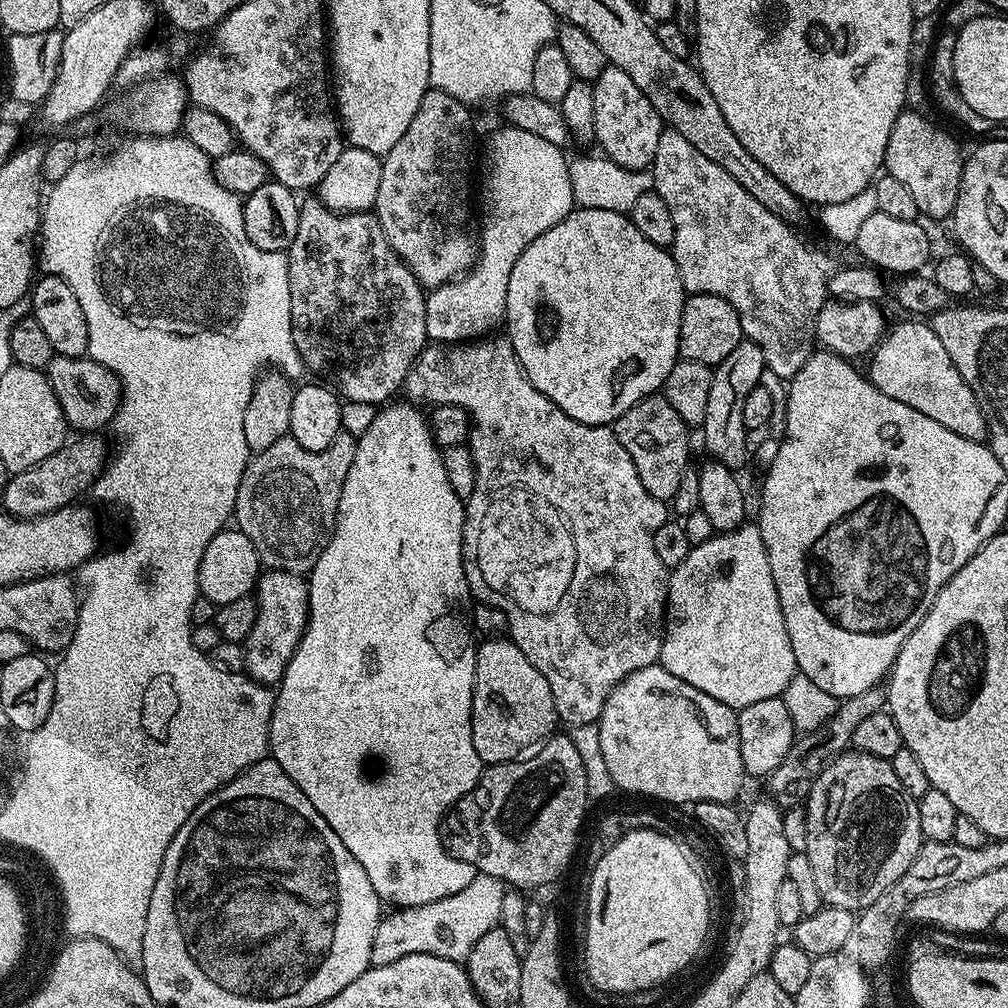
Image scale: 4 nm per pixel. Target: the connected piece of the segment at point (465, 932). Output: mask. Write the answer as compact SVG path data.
M477 874L458 894L450 894L450 898L438 898L438 902L430 902L413 908L396 908L383 917L374 930L374 946L370 946L371 967L390 966L390 962L398 962L406 954L434 954L438 958L467 961L470 950L474 950L474 942L486 934L486 930L497 927L502 914L502 898L506 886L493 876Z

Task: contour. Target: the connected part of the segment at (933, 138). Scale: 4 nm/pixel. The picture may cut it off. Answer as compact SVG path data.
M920 110L901 112L890 130L890 142L886 142L884 168L887 175L898 178L910 190L921 217L947 221L958 202L966 156L963 151L960 153L959 142L946 129L924 115Z

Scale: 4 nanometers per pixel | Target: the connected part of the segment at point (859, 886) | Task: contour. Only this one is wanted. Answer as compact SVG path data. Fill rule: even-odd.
M845 750L829 762L818 774L812 784L806 801L808 813L808 846L807 854L810 866L814 866L814 878L818 881L818 894L821 901L829 908L841 908L859 913L878 894L882 894L902 874L906 874L910 862L918 854L924 840L922 826L918 822L918 806L906 790L902 790L902 782L898 782L889 761L871 756L865 752Z

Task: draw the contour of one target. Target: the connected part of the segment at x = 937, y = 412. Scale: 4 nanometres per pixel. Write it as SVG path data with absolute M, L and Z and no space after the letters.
M904 318L901 324L887 329L886 335L870 353L872 365L866 368L866 375L882 394L895 398L897 402L906 402L906 406L914 406L918 414L926 414L926 418L934 418L946 430L954 430L954 434L962 434L962 438L983 441L986 436L986 421L976 396L966 386L966 382L958 374L958 366L950 362L950 354L938 342L938 334L934 334L931 323L920 318Z

